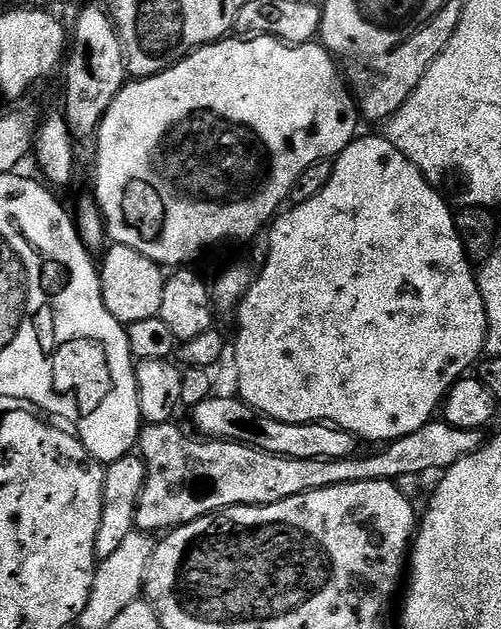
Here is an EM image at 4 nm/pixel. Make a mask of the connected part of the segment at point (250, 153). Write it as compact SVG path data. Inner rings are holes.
M262 35L226 37L192 51L174 67L168 67L158 75L126 82L115 101L111 101L111 109L107 109L95 132L97 156L93 159L91 195L97 200L97 208L105 218L105 234L110 240L113 239L114 244L127 245L127 249L139 249L143 257L151 257L151 261L161 264L162 268L177 269L192 264L189 262L199 258L201 251L216 243L225 243L228 239L253 239L261 230L262 234L270 220L286 206L295 181L299 181L299 173L321 159L332 160L340 155L346 145L358 138L357 123L359 112L354 96L333 56L320 42L290 45Z

